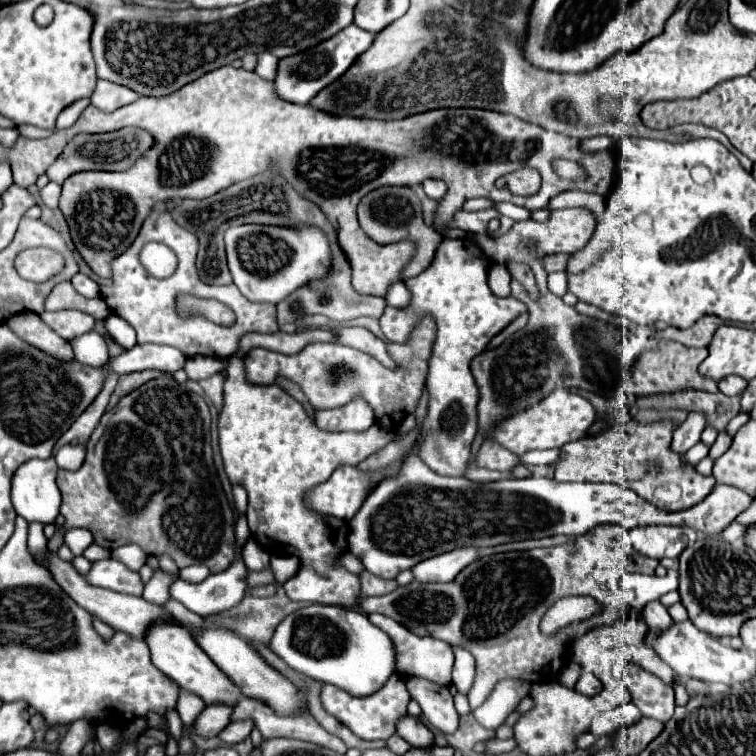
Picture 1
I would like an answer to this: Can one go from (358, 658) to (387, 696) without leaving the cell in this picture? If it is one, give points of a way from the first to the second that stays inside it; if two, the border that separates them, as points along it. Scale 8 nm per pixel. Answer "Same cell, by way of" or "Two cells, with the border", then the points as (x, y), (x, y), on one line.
Two cells, with the border (351, 694), (356, 697), (374, 694), (385, 686), (394, 673), (398, 673)

